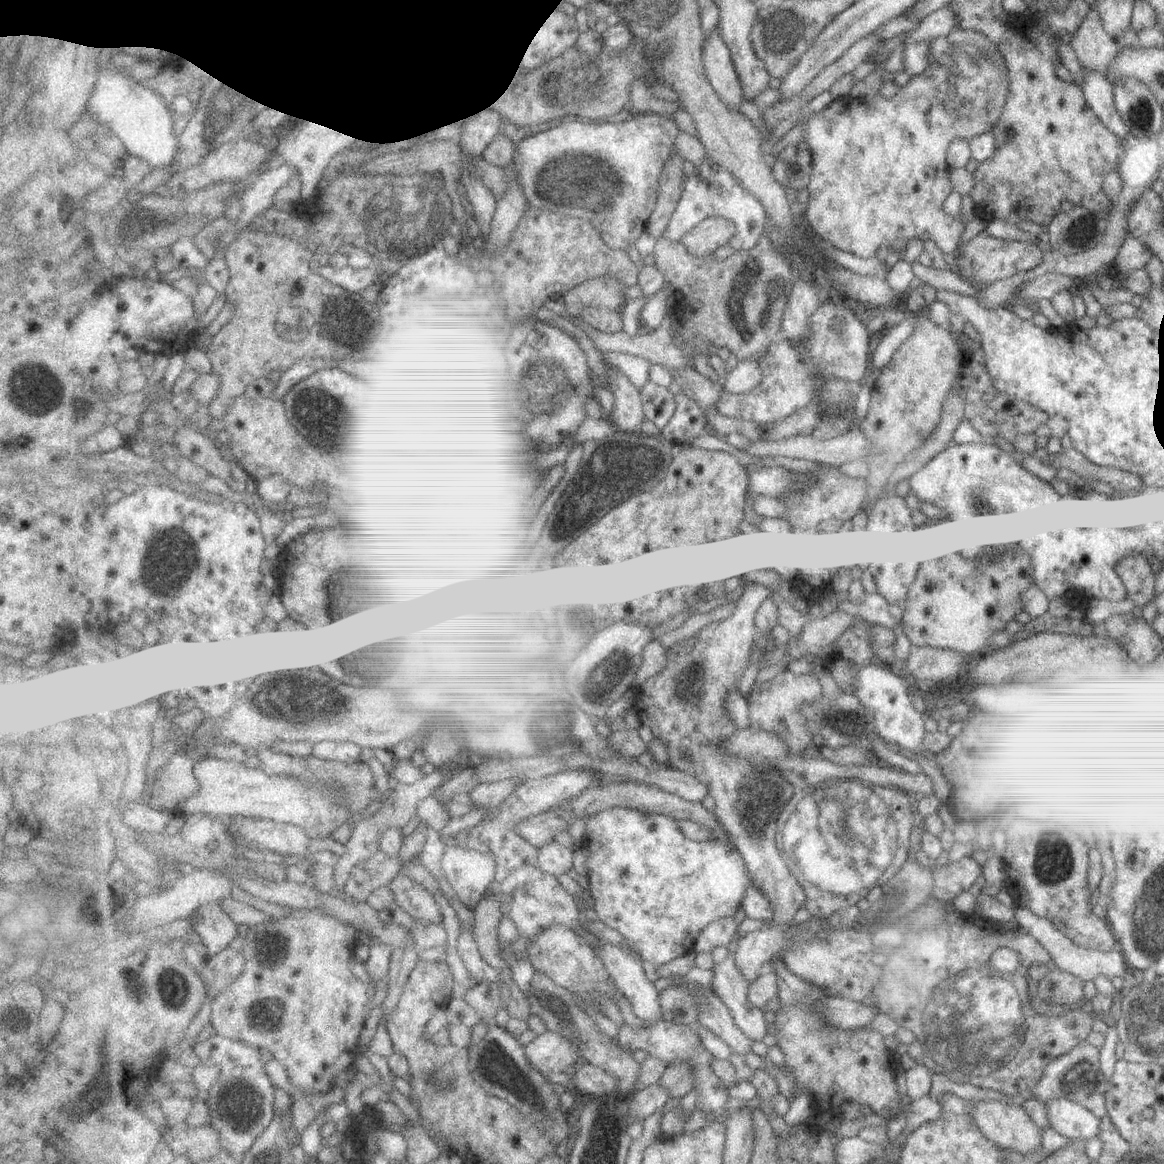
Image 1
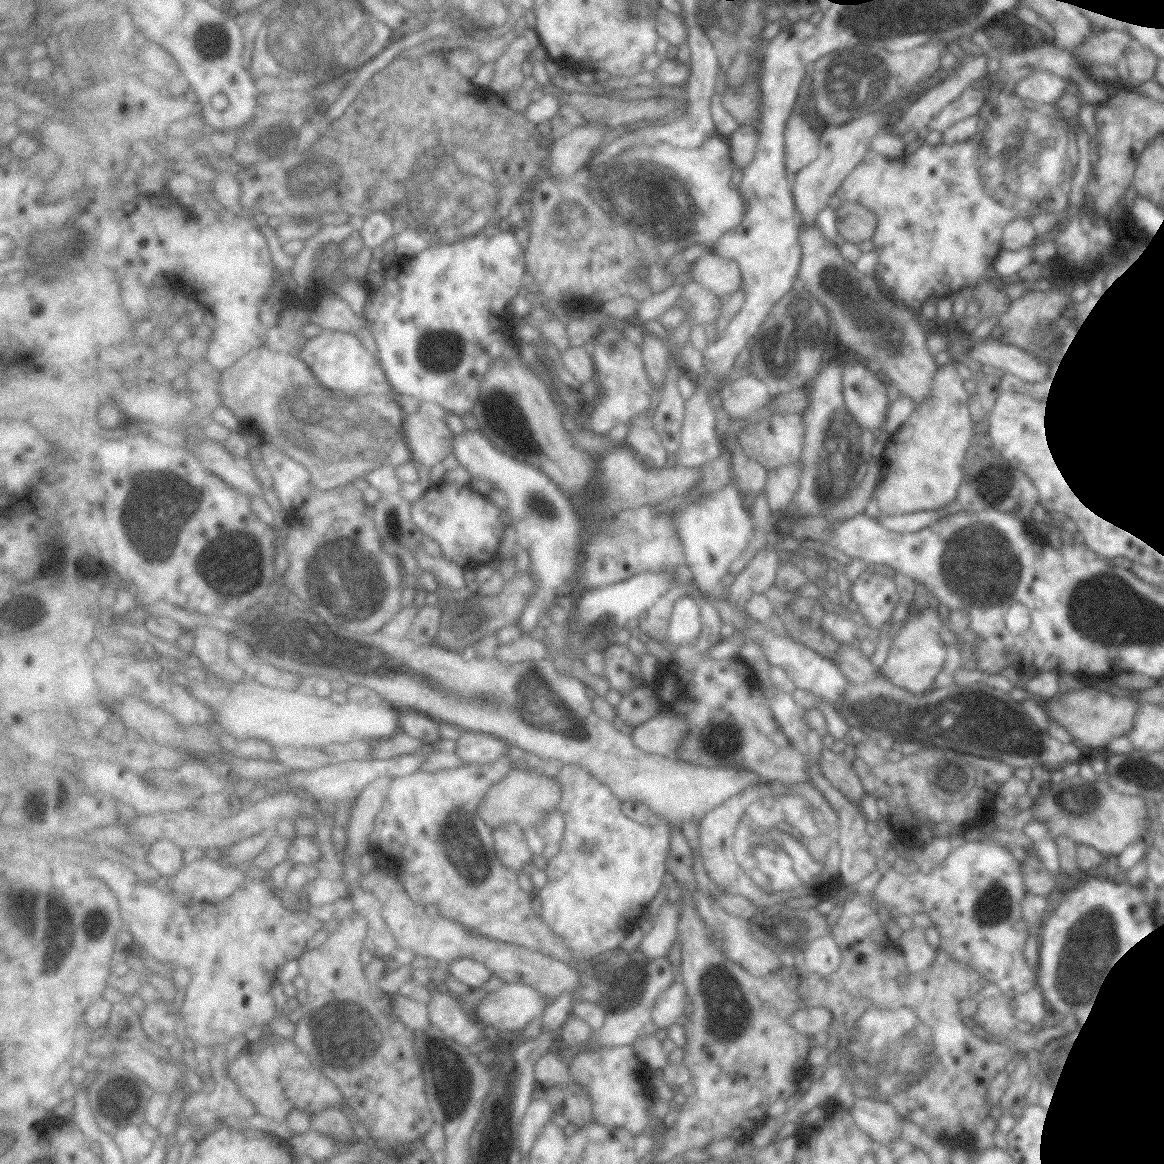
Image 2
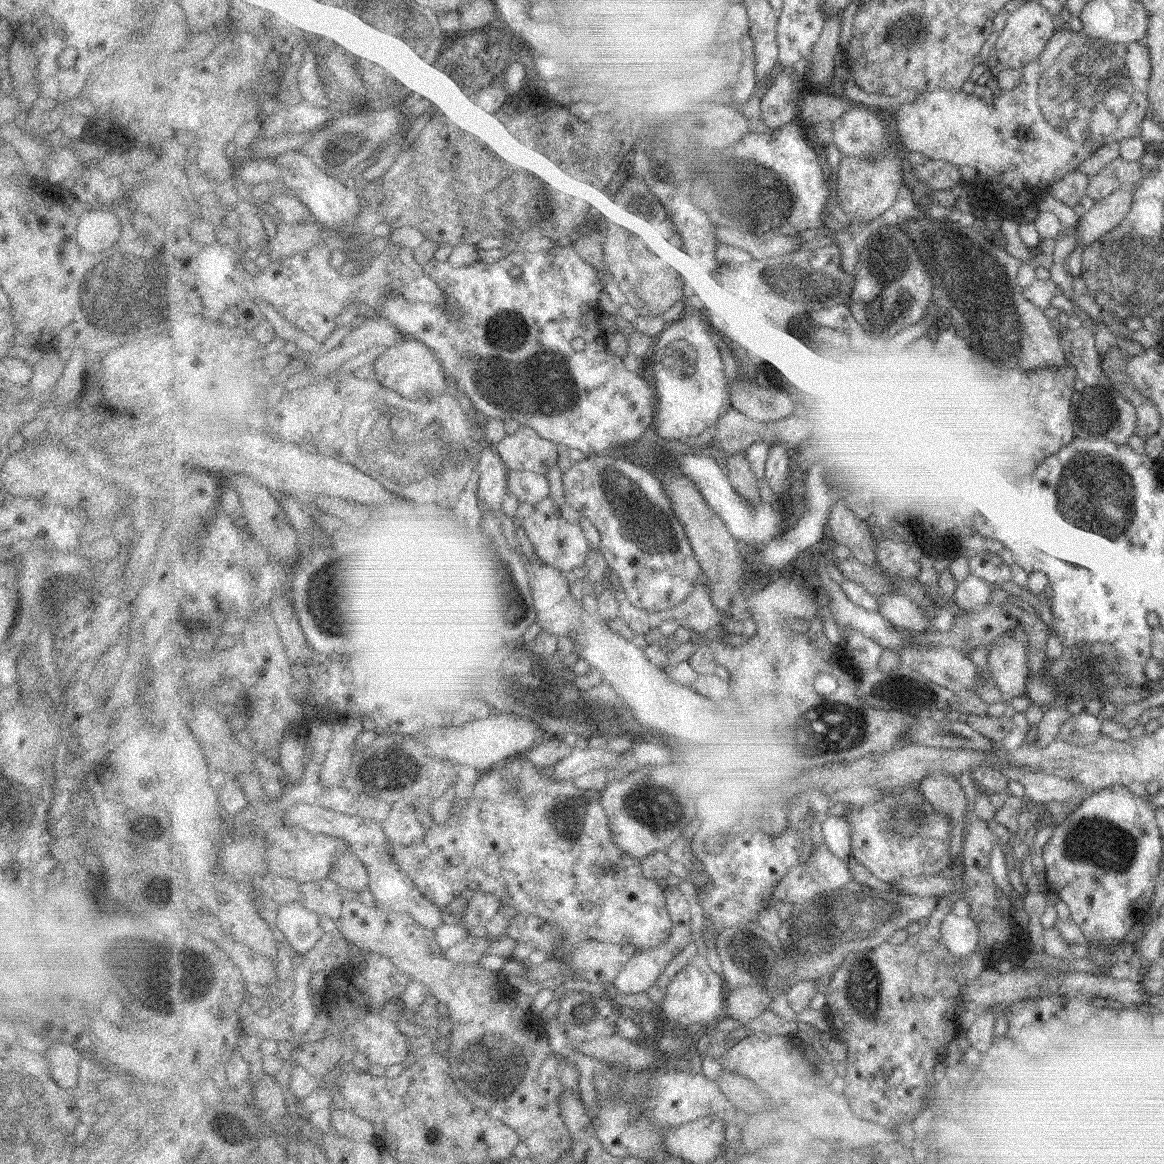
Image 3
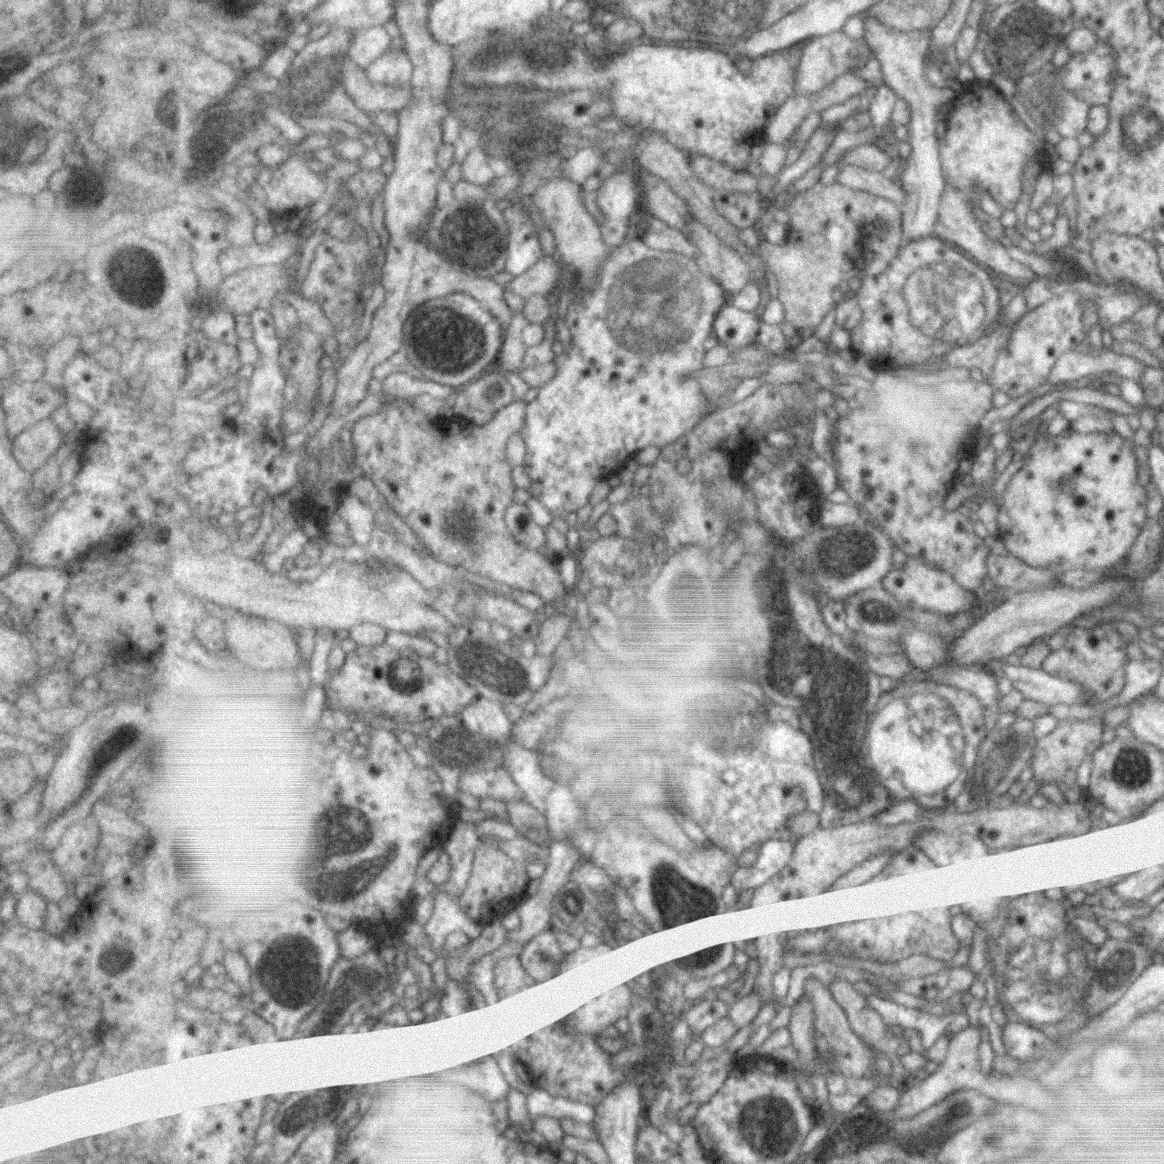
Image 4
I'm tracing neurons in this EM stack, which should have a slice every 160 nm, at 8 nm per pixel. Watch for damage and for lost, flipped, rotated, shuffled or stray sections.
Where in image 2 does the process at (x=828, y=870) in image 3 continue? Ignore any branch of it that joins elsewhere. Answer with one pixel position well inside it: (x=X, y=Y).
(x=760, y=960)

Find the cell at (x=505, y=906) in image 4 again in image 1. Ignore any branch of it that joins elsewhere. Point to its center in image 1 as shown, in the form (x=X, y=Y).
(x=491, y=1134)

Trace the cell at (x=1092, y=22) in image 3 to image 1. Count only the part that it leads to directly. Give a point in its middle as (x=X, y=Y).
(x=938, y=24)

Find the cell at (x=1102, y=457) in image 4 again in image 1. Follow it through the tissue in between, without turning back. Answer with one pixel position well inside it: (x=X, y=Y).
(x=953, y=604)

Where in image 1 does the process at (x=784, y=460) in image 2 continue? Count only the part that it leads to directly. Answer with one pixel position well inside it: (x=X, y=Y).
(x=841, y=344)

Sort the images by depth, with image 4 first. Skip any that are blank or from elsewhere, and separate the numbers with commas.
4, 1, 2, 3

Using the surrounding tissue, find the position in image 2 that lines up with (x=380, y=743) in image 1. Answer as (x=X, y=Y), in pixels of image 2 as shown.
(x=350, y=683)

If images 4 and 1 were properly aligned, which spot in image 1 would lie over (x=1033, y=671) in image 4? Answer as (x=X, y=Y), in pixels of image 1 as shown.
(x=957, y=748)

